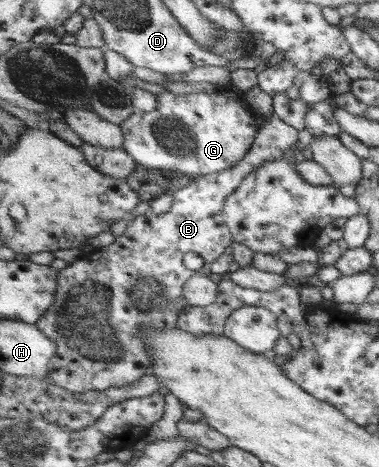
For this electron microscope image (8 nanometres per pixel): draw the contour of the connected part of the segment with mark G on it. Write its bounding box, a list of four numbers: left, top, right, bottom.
[121,91,262,178]

